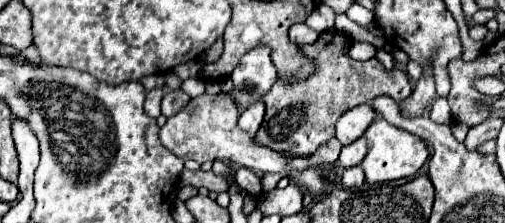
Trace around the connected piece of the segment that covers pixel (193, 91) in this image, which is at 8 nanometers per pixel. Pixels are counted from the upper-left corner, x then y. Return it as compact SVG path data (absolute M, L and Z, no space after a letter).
M189 78L189 80L185 80L185 82L181 84L181 88L183 88L191 98L195 98L195 96L201 96L201 94L205 92L205 82L201 82L201 80L197 80L197 78Z

